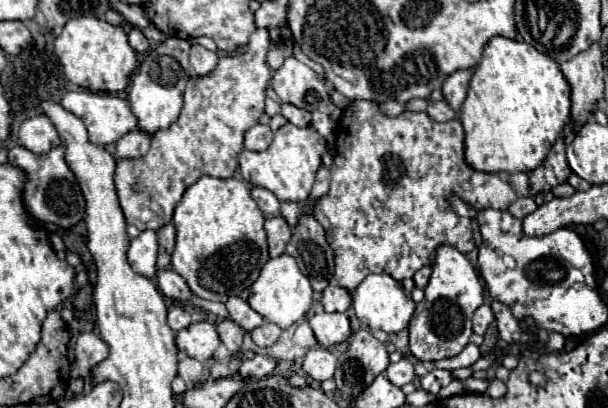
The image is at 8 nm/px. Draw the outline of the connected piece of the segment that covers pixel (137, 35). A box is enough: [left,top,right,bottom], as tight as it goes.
[128,27,150,53]

